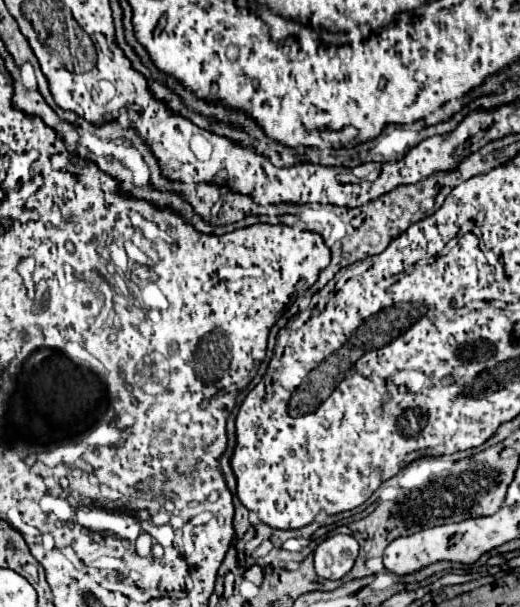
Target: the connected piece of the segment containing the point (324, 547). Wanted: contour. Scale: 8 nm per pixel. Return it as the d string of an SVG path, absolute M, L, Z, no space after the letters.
M335 534L314 550L316 574L326 580L340 580L352 569L359 553L359 543L347 534Z

